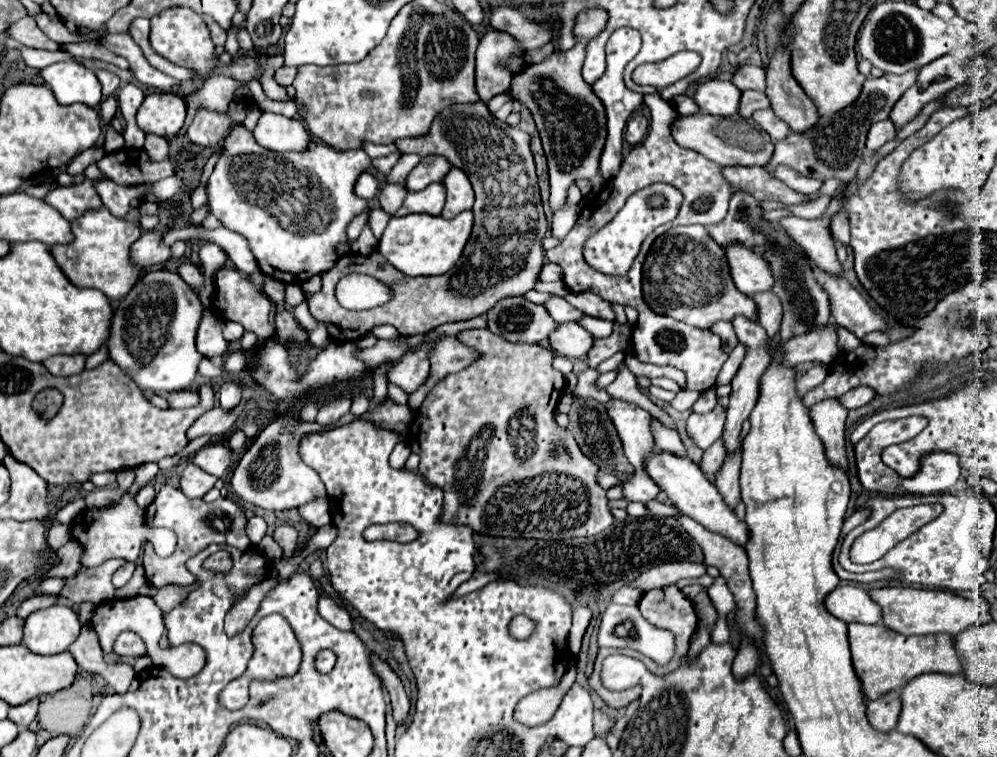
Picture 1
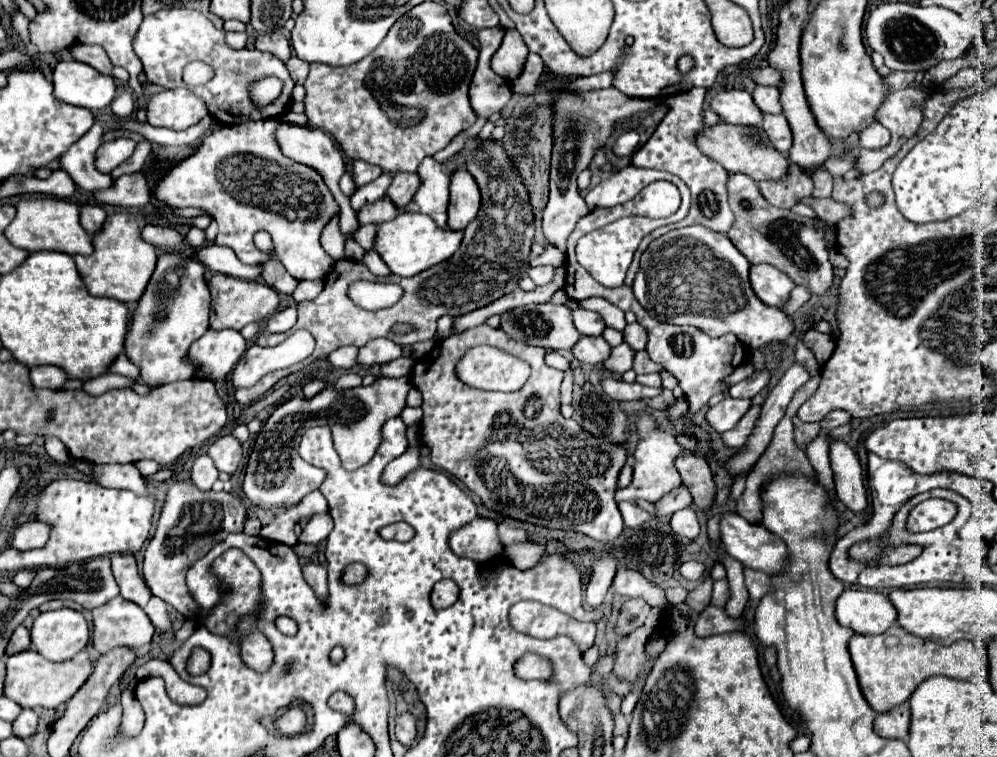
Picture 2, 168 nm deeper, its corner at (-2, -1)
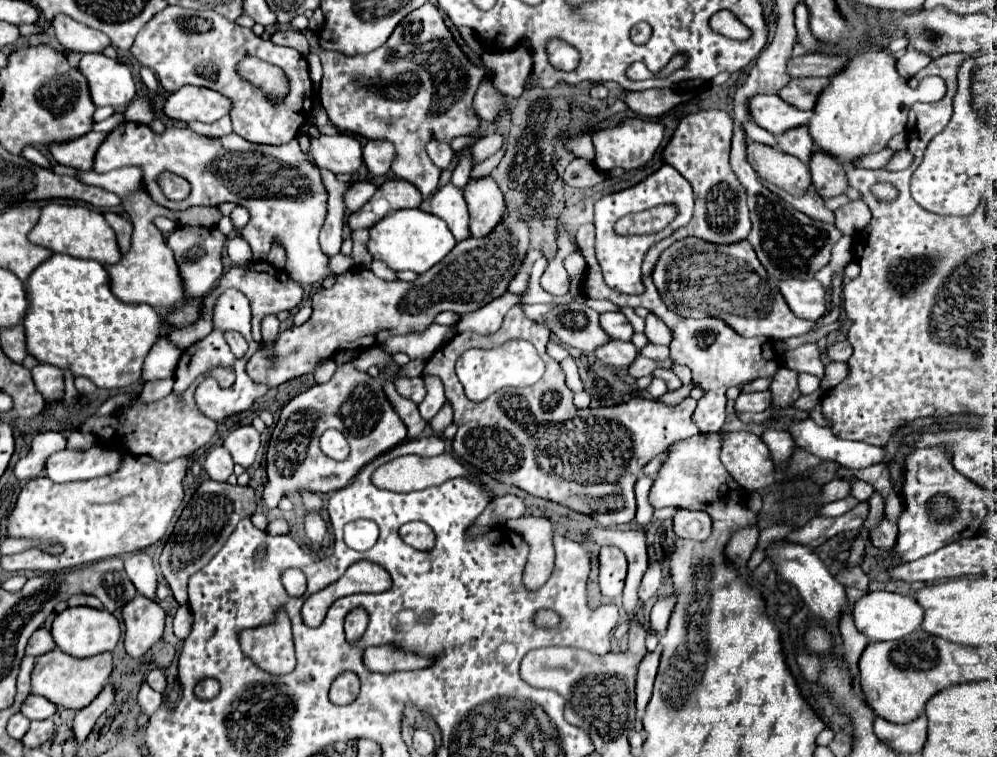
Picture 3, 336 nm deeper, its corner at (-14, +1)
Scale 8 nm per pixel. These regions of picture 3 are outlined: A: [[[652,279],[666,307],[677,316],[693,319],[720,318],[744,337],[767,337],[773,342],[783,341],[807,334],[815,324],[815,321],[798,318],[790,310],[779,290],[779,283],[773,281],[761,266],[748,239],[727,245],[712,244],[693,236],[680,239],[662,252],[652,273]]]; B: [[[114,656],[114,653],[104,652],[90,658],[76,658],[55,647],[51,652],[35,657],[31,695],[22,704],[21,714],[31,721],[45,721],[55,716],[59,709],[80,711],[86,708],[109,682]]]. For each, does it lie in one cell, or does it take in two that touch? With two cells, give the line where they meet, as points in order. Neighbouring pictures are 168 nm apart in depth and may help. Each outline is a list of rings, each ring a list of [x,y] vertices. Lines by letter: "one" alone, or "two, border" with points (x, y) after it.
A: one
B: two, border (31, 695), (42, 695), (59, 708)

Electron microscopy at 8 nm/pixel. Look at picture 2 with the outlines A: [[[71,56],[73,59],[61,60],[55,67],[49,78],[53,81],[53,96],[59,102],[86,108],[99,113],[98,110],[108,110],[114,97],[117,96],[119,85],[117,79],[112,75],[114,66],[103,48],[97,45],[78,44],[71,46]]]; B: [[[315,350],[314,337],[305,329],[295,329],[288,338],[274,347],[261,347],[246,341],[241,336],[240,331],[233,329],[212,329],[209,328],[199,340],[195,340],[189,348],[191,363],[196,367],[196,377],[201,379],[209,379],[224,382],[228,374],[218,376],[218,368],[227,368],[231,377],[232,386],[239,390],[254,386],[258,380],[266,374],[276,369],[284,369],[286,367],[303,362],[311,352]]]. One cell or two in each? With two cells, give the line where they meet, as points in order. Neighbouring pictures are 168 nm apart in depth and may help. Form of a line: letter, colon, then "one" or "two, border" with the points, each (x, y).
A: two, border (73, 59), (87, 63), (101, 73), (112, 77)
B: two, border (248, 343), (239, 358), (229, 372)

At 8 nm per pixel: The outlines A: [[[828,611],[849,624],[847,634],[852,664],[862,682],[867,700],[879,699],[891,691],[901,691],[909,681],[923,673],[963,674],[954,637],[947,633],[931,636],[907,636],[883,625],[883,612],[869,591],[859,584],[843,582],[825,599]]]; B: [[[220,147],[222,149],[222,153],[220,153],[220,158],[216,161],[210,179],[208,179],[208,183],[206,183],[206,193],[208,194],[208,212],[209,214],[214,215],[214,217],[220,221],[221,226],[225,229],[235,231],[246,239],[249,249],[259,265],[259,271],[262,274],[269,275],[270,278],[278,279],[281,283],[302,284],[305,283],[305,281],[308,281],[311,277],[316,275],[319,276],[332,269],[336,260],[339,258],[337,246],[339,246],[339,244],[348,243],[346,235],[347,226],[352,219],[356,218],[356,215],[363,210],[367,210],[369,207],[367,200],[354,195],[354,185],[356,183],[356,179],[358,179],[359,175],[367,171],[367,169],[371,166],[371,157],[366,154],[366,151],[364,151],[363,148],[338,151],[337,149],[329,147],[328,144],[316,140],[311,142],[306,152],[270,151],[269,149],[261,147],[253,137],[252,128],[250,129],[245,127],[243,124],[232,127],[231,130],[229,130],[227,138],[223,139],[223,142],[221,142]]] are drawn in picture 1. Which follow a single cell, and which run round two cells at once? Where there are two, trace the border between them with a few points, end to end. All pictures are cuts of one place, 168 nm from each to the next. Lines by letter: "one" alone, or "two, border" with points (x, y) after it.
A: two, border (881, 622), (868, 624), (854, 621), (849, 624)
B: one

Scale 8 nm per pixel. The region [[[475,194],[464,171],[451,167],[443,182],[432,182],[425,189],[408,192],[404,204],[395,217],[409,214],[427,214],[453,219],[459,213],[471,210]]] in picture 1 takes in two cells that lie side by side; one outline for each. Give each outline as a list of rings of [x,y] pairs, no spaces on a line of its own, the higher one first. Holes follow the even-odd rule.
[[[451,167],[450,171],[443,177],[446,186],[446,200],[441,216],[444,219],[453,219],[459,213],[471,210],[475,202],[475,194],[464,171]]]
[[[432,182],[425,189],[408,192],[404,204],[396,211],[395,217],[409,214],[441,216],[447,192],[443,182]]]

